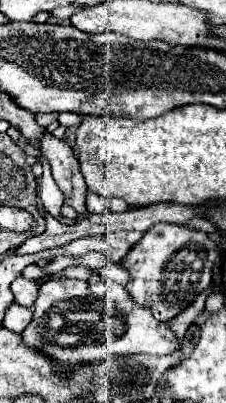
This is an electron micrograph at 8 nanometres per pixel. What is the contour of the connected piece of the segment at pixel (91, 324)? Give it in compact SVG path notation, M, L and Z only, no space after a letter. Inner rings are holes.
M61 278L59 282L45 282L39 288L33 320L23 330L21 340L25 346L37 348L43 356L53 358L57 374L63 382L73 378L73 372L81 366L93 366L117 356L131 354L171 354L177 348L177 336L167 324L153 318L151 310L137 304L125 286L121 284L87 284L85 280ZM61 332L85 336L87 346L57 346L55 336Z

